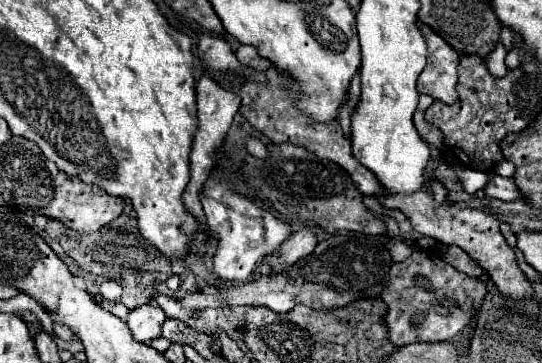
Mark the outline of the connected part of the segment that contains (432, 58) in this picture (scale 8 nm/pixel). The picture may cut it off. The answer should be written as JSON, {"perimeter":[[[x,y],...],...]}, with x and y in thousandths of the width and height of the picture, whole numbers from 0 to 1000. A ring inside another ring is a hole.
{"perimeter":[[[771,61],[775,88],[786,105],[790,121],[790,176],[779,193],[771,215],[771,253],[790,259],[819,287],[845,281],[845,253],[841,253],[841,226],[845,226],[845,176],[849,154],[845,143],[823,121],[793,72]]]}

